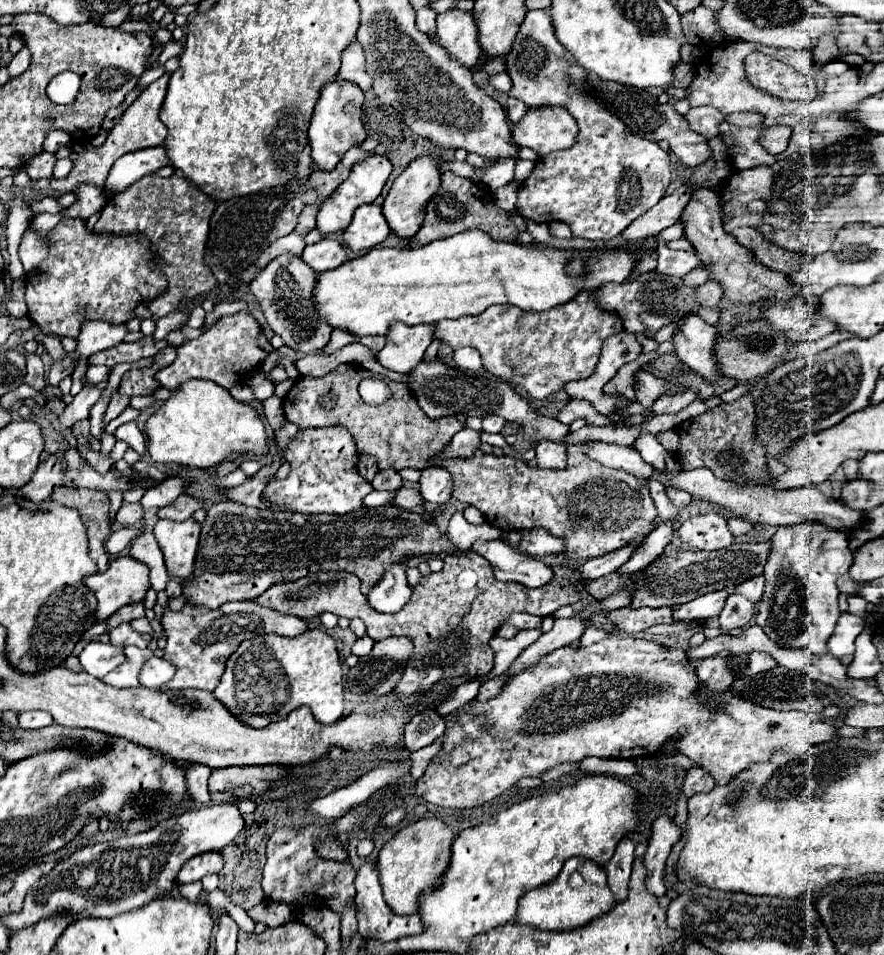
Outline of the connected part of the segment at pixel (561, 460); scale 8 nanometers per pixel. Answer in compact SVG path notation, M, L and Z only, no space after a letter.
M541 440L537 448L537 466L549 468L549 470L561 470L567 466L567 452L565 446Z

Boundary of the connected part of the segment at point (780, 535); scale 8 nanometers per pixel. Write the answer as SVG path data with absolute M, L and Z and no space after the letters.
M815 522L809 524L799 524L799 526L789 526L789 528L779 528L773 538L771 538L773 550L771 556L765 564L765 594L759 602L759 612L755 616L755 622L765 630L765 634L777 642L781 648L809 648L817 656L827 654L827 640L833 634L833 628L837 624L837 618L841 616L839 612L839 588L837 588L837 578L845 574L851 568L853 554L847 548L847 536L829 526L821 526Z

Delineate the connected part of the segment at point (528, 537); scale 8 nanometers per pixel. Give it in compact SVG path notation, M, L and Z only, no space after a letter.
M531 528L531 530L523 532L519 550L525 554L531 554L531 556L561 554L565 550L565 540L549 534L545 528Z

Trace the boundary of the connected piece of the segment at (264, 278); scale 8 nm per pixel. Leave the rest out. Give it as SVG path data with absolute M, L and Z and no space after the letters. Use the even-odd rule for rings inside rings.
M281 254L273 262L269 262L269 266L265 266L265 270L261 270L261 274L257 274L257 278L253 278L253 282L249 284L249 292L259 300L271 330L283 338L285 346L303 354L313 354L325 348L333 332L329 324L321 320L317 322L317 318L313 316L311 292L315 286L315 278L317 274L299 256ZM297 324L317 324L317 326L297 326Z

